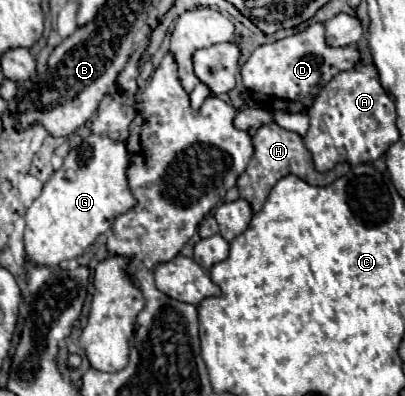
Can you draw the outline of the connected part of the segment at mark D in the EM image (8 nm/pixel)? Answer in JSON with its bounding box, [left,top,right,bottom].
[242,23,362,113]

